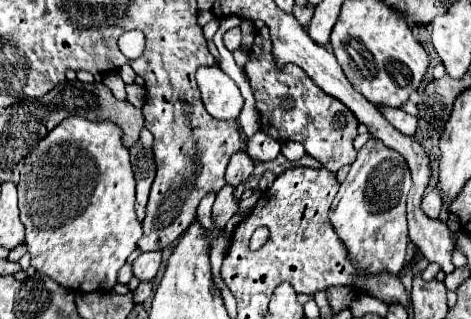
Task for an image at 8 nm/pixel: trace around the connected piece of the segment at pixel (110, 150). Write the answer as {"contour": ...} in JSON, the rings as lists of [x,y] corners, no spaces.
{"contour":[[[67,118],[63,124],[59,124],[51,134],[47,134],[35,148],[33,152],[23,160],[21,166],[21,182],[17,184],[19,190],[19,210],[21,210],[21,220],[25,224],[25,242],[31,254],[31,266],[59,282],[61,286],[73,290],[73,292],[113,292],[115,286],[119,284],[119,270],[125,266],[127,258],[131,252],[135,252],[139,240],[143,238],[143,226],[135,216],[135,176],[131,168],[131,158],[129,150],[123,146],[123,134],[121,128],[111,124],[111,122],[89,122],[83,118]]]}

